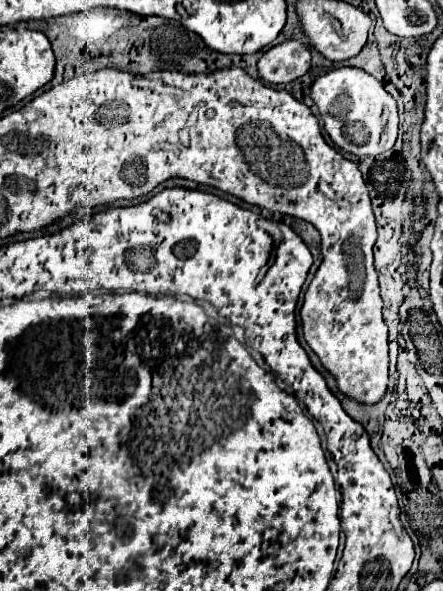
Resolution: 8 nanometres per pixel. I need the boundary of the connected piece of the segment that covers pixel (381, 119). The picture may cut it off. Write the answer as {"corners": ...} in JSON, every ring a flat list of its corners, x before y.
{"corners":[[341,67,321,75,313,87,311,97,319,107,321,119,325,121,325,129,333,143,341,147,345,153,367,157,379,155,393,149,397,141,399,115,395,99,385,91,383,83,355,67]]}

